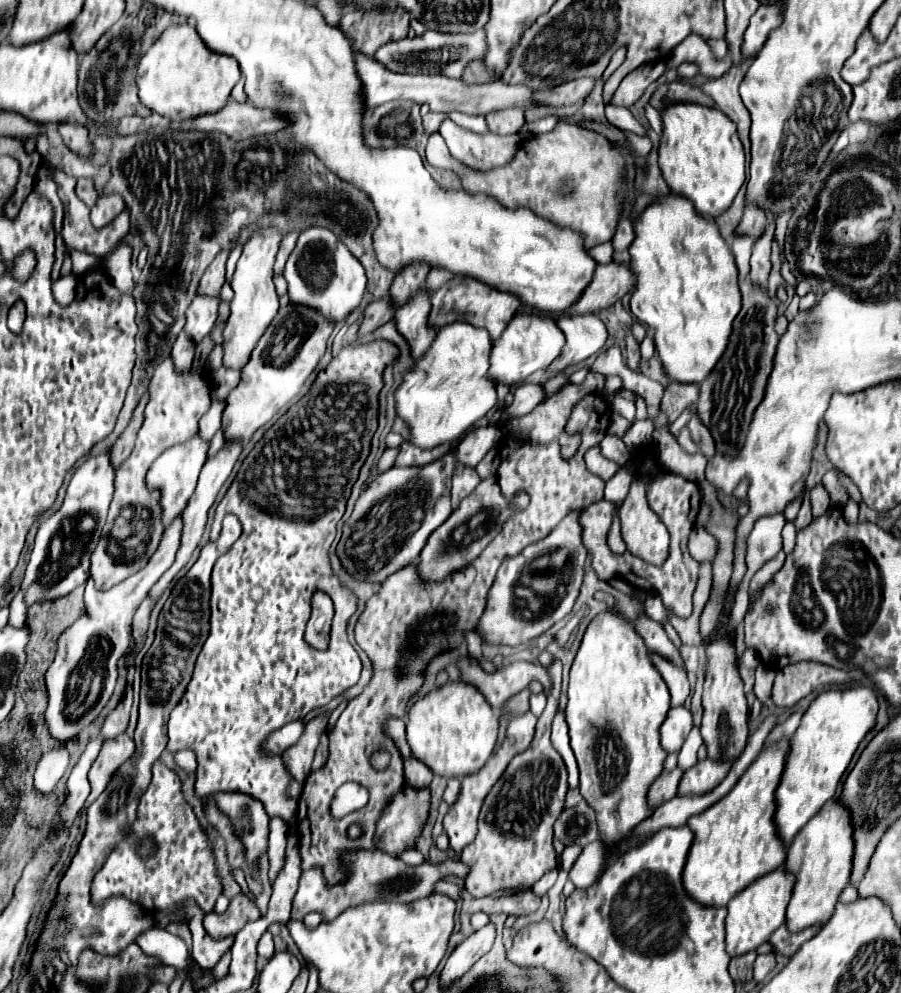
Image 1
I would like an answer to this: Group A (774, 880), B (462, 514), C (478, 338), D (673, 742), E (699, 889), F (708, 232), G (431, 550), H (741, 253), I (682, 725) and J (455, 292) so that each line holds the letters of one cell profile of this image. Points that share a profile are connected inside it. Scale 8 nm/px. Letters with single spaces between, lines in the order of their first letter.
A
B G
C
D I
E
F
H
J

